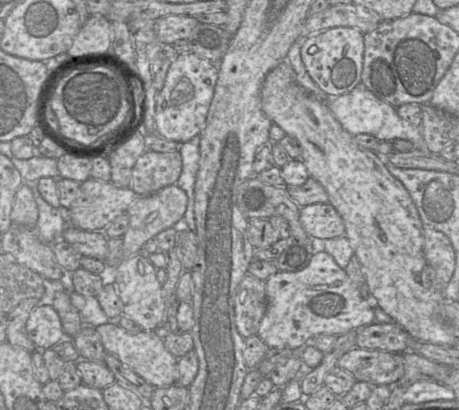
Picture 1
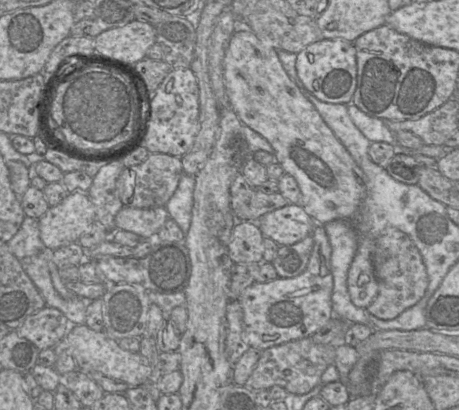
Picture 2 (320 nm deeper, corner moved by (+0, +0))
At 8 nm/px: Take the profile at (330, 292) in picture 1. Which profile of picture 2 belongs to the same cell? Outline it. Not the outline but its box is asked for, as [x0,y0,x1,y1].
[237,224,333,350]

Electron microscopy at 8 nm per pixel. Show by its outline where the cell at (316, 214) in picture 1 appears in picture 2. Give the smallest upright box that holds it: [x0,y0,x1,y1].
[257,204,317,246]

